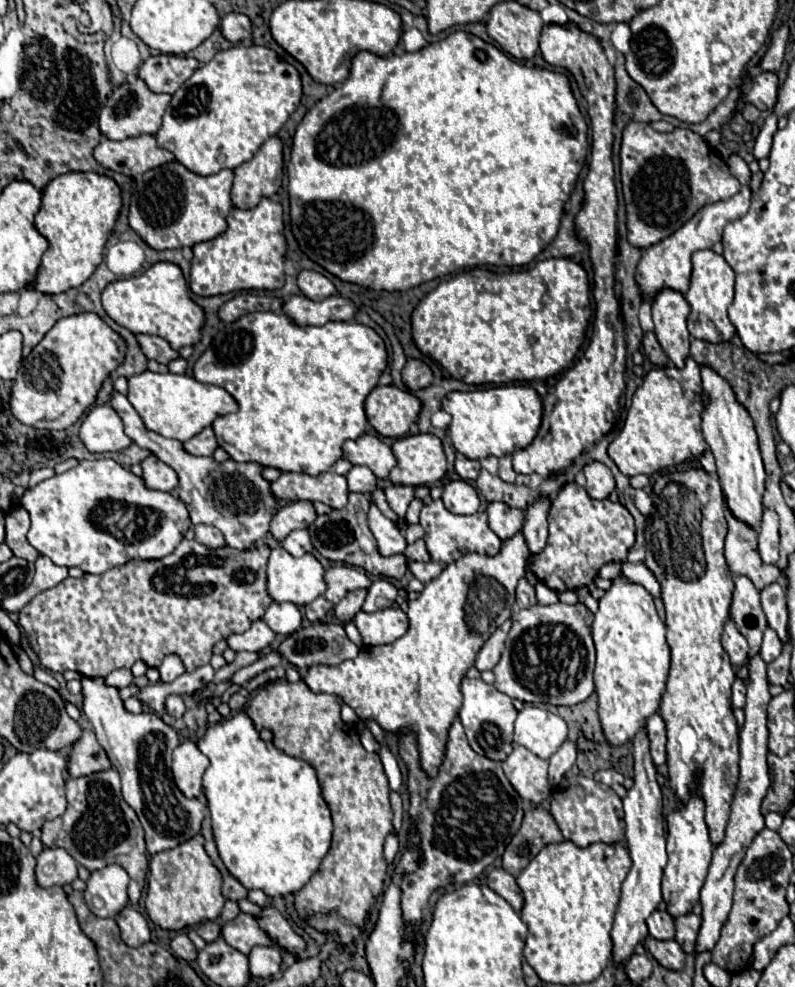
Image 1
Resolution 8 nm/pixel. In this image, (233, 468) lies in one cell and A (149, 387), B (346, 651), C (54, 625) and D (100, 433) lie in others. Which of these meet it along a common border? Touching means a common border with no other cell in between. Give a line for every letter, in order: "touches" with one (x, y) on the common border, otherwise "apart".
A: touches (145, 424)
B: apart
C: touches (238, 549)
D: touches (122, 422)

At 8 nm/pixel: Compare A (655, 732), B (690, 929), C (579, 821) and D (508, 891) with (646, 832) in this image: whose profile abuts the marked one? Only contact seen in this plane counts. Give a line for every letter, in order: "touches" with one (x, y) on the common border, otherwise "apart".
A: touches (649, 750)
B: apart
C: touches (623, 819)
D: apart

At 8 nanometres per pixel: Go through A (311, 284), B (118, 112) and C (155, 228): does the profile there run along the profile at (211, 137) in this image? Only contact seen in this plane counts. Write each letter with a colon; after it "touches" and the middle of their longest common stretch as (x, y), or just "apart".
A: apart
B: touches (163, 114)
C: touches (199, 173)

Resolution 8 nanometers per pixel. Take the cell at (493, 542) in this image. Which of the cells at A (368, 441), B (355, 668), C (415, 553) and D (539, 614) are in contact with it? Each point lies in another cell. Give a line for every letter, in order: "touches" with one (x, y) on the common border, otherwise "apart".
A: apart
B: touches (477, 553)
C: touches (427, 549)
D: apart

